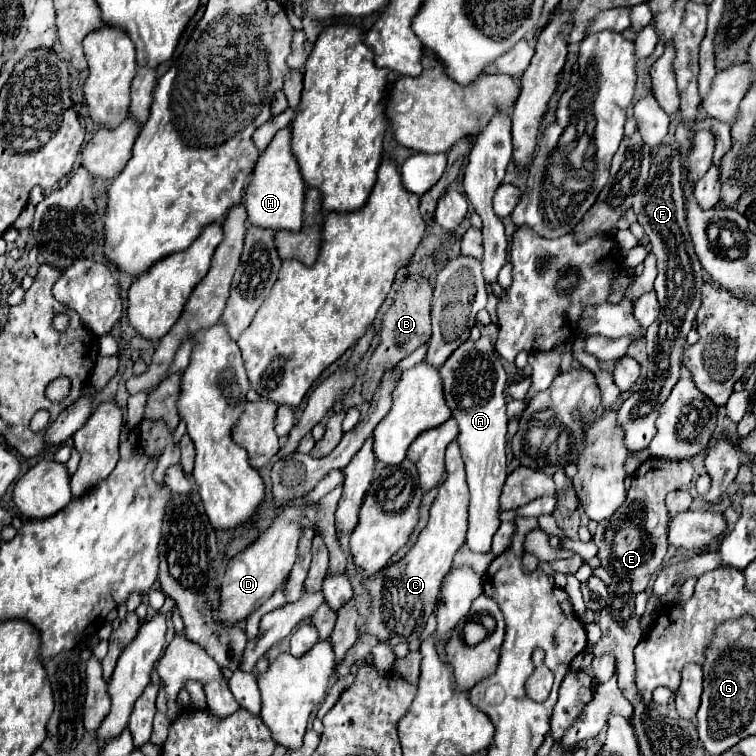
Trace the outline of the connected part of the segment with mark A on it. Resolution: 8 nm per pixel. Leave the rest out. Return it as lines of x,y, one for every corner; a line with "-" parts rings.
490,338
466,340
440,366
446,404
458,422
458,446
466,464
466,482
470,488
470,528
466,544
474,552
488,552
492,536
498,530
498,496
506,480
506,372
496,356

